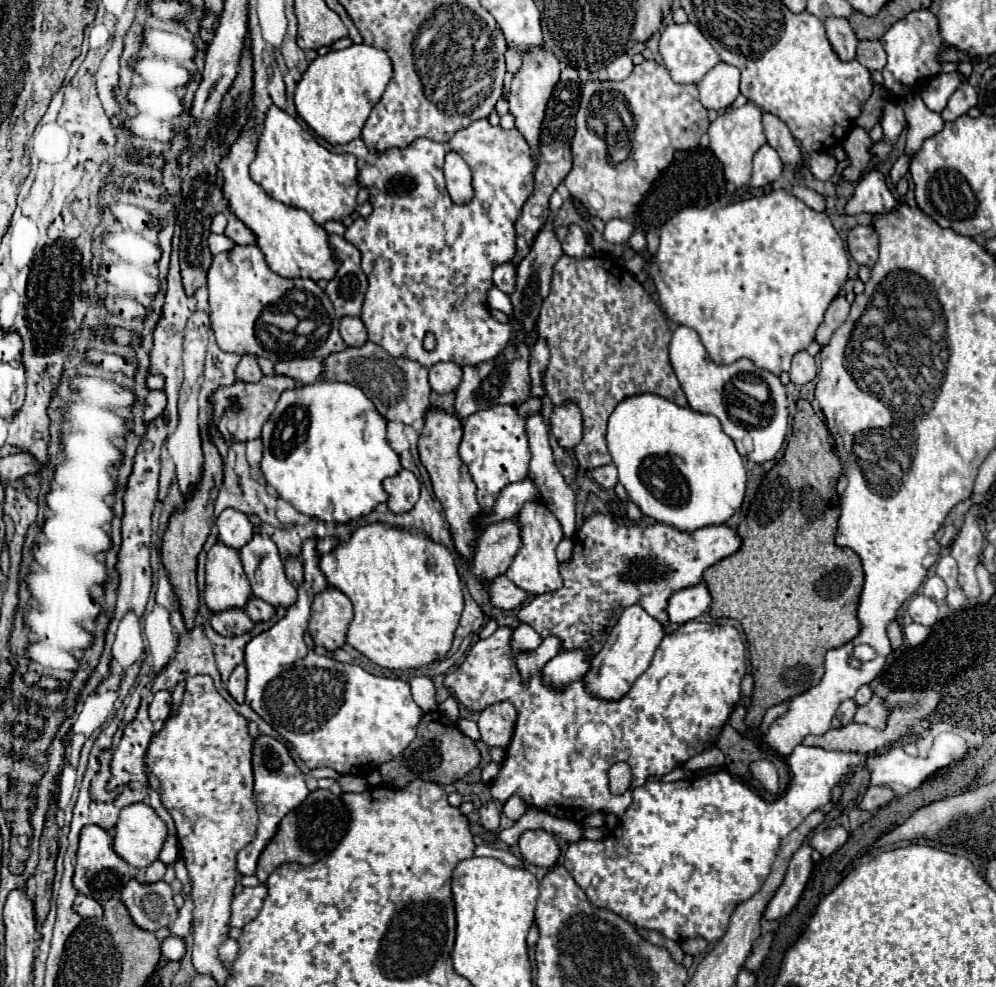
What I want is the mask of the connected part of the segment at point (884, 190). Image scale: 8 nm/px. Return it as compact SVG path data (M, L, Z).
M871 169L865 173L855 189L853 199L847 203L845 211L855 213L885 213L897 205L897 199L887 187L887 177L879 169Z

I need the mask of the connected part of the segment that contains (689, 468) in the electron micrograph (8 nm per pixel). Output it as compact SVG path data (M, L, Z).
M653 393L633 395L623 399L611 413L607 447L619 471L619 483L627 489L629 499L643 515L659 523L693 533L705 525L725 523L742 506L747 486L746 460L737 453L731 437L723 433L719 419L713 415L679 407Z

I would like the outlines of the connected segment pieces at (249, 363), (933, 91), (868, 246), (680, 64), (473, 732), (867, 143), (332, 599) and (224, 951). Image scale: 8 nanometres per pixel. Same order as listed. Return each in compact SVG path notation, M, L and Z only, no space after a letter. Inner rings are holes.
M243 355L235 373L237 373L237 379L245 381L245 383L257 383L263 377L263 371L261 371L255 355Z
M943 73L933 79L929 79L923 87L923 101L931 111L941 113L949 101L949 97L955 93L955 89L961 85L957 73Z
M853 227L847 237L851 257L859 265L873 267L877 261L877 233L873 227Z
M671 23L661 33L659 51L675 83L699 83L719 63L719 55L691 23Z
M459 719L457 727L459 727L467 737L471 737L473 741L481 739L481 733L479 733L479 727L477 727L477 723L475 723L475 721L471 721L471 719Z
M853 127L845 141L845 151L851 159L851 167L845 169L845 173L843 173L847 181L859 179L859 173L863 173L865 165L871 163L871 147L873 147L873 141L871 141L869 133L861 127Z
M327 587L323 593L315 593L309 619L309 633L315 645L323 645L329 651L339 649L345 643L345 633L351 619L353 605L345 593L335 587Z
M227 939L227 941L219 947L219 959L221 959L223 963L233 963L235 957L237 957L237 953L239 953L239 945L237 945L235 939Z

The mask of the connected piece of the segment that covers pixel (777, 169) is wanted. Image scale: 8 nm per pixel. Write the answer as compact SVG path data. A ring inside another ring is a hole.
M763 145L755 157L753 157L753 175L751 175L751 187L763 187L767 183L773 183L779 179L783 169L783 163L777 155L777 151L769 145Z

